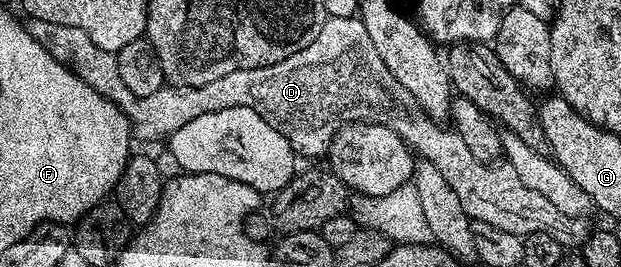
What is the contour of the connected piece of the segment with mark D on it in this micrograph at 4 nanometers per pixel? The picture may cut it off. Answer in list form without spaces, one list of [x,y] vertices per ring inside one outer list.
[[[359,17],[326,18],[323,29],[319,29],[319,37],[315,37],[311,45],[299,49],[299,53],[291,53],[291,57],[275,65],[239,69],[198,87],[166,85],[151,93],[151,97],[135,97],[135,93],[123,85],[123,77],[119,77],[116,54],[99,49],[83,29],[71,29],[71,25],[55,25],[55,21],[38,19],[29,19],[27,26],[31,37],[35,37],[35,41],[39,41],[55,61],[87,81],[95,93],[111,100],[126,115],[136,138],[138,135],[141,139],[165,141],[187,121],[203,117],[203,113],[246,107],[255,109],[255,113],[275,125],[298,156],[324,156],[339,128],[351,123],[382,123],[404,139],[418,156],[439,169],[447,184],[455,189],[460,204],[472,221],[487,221],[487,225],[495,225],[495,229],[503,229],[503,233],[522,237],[536,231],[561,233],[565,227],[563,243],[569,249],[580,248],[591,233],[588,218],[559,213],[547,197],[535,193],[535,189],[527,189],[527,185],[519,181],[519,173],[515,173],[509,163],[483,164],[475,161],[466,142],[455,130],[439,125],[438,120],[423,113],[419,101],[415,101],[415,97],[395,81],[391,69],[383,65],[383,57],[379,57],[371,37],[367,37],[367,25],[363,25]]]

